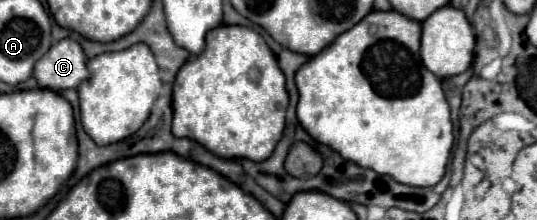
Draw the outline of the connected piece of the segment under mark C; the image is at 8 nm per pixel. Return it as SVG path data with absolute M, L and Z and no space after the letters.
M62 39L34 67L34 77L42 89L62 91L74 89L90 77L86 69L86 55L72 39Z

